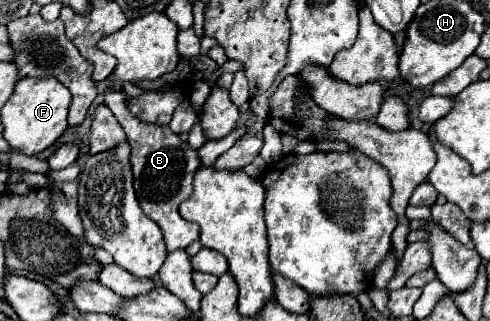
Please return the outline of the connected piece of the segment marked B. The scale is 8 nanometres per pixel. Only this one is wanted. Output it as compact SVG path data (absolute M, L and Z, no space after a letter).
M105 87L105 105L113 111L121 127L125 129L127 141L131 143L131 165L135 175L135 191L141 203L143 213L151 217L163 231L167 253L173 253L177 249L189 247L195 239L199 239L199 225L185 221L179 215L179 203L185 201L193 191L193 175L199 169L199 155L195 149L189 147L187 141L183 141L179 135L175 135L169 125L153 125L137 119L131 115L127 107L127 95L123 89Z

